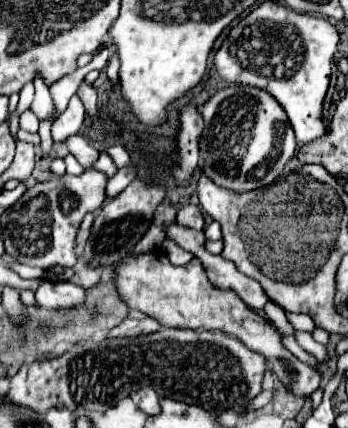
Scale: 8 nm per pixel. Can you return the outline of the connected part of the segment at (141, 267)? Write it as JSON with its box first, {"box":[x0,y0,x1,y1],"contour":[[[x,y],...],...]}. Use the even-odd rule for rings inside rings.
{"box":[116,253,320,397],"contour":[[[146,253],[138,257],[126,257],[124,263],[116,269],[116,287],[120,297],[130,309],[138,309],[154,319],[158,319],[164,327],[192,327],[192,329],[210,329],[222,331],[240,339],[250,351],[260,353],[272,365],[274,375],[284,383],[288,391],[296,397],[310,397],[320,387],[320,373],[312,367],[306,367],[298,357],[294,357],[282,343],[282,335],[270,321],[266,321],[260,313],[248,309],[240,297],[232,291],[216,289],[198,259],[176,267],[166,259],[158,259],[158,253]]]}

